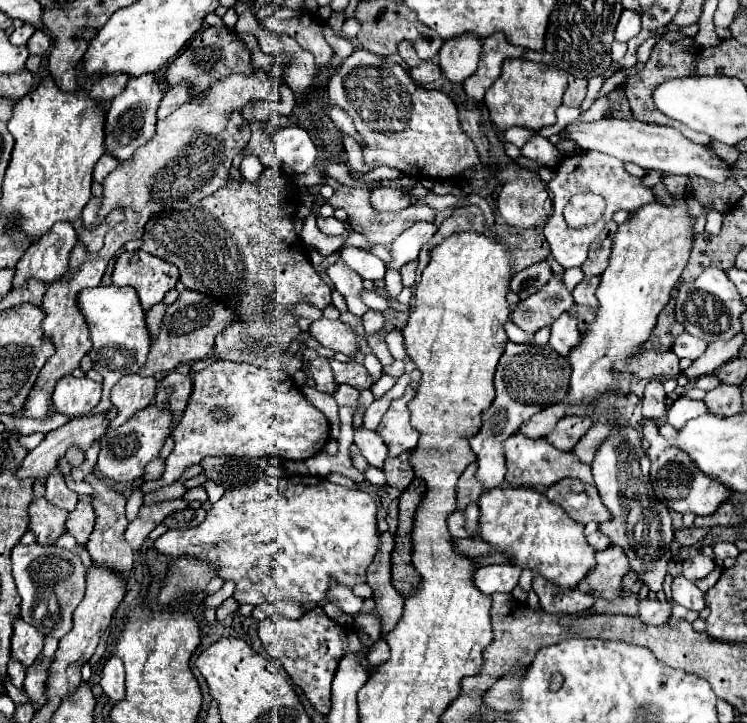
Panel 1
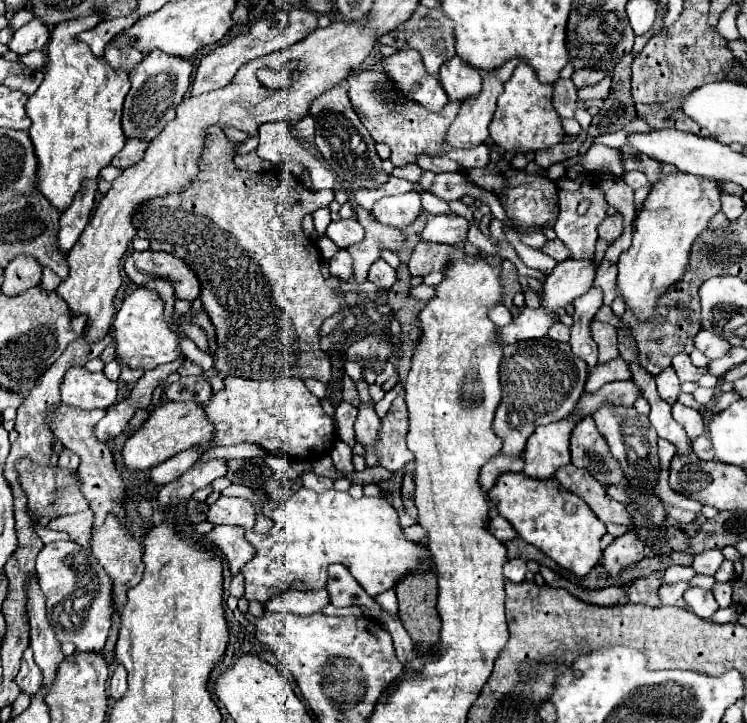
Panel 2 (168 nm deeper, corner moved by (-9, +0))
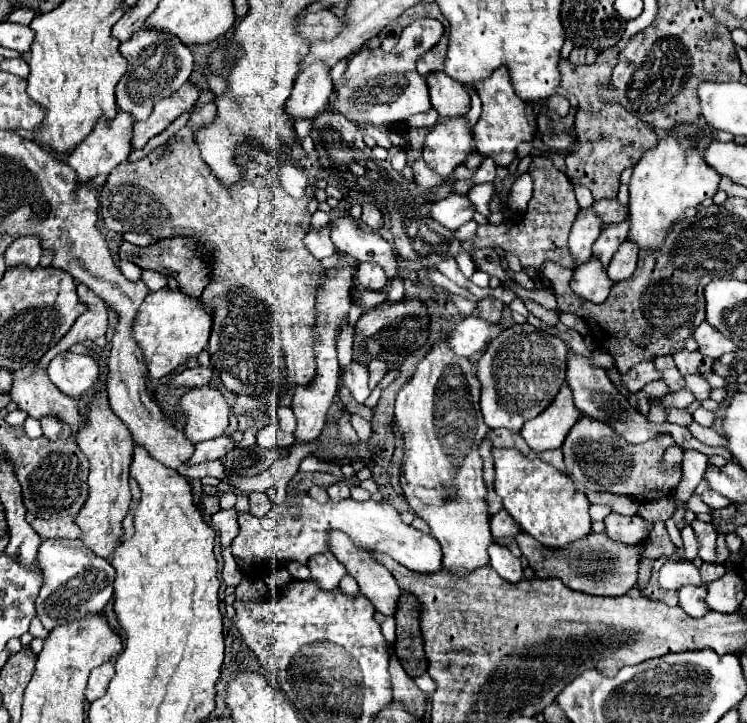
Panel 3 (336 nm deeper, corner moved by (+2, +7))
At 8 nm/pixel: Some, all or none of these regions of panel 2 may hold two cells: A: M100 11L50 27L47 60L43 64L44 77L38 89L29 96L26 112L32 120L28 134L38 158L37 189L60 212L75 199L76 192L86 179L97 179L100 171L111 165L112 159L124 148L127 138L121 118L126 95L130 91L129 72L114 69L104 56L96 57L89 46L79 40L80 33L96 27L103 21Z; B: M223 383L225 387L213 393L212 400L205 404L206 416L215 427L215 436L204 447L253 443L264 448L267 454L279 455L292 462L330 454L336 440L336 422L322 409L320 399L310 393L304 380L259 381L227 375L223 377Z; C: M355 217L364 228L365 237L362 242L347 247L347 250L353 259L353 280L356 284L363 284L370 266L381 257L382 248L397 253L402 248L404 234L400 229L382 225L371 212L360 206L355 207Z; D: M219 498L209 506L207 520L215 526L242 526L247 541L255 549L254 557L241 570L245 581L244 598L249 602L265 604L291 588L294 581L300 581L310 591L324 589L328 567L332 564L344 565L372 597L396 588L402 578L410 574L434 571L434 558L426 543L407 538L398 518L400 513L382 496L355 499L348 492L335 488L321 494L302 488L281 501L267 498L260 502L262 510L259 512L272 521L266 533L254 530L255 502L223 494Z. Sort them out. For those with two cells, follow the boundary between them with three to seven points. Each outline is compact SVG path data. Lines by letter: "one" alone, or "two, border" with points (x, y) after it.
A: one
B: one
C: one
D: one

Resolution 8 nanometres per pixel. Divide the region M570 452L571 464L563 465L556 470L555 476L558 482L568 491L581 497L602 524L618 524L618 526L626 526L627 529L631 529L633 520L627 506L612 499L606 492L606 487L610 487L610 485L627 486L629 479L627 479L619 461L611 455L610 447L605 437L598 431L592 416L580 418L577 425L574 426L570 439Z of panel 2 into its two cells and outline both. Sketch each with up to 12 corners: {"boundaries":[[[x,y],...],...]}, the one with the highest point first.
{"boundaries":[[[580,418],[570,439],[571,465],[604,488],[629,479],[598,431]],[[585,469],[556,470],[564,488],[581,497],[602,524],[633,527],[627,506]]]}

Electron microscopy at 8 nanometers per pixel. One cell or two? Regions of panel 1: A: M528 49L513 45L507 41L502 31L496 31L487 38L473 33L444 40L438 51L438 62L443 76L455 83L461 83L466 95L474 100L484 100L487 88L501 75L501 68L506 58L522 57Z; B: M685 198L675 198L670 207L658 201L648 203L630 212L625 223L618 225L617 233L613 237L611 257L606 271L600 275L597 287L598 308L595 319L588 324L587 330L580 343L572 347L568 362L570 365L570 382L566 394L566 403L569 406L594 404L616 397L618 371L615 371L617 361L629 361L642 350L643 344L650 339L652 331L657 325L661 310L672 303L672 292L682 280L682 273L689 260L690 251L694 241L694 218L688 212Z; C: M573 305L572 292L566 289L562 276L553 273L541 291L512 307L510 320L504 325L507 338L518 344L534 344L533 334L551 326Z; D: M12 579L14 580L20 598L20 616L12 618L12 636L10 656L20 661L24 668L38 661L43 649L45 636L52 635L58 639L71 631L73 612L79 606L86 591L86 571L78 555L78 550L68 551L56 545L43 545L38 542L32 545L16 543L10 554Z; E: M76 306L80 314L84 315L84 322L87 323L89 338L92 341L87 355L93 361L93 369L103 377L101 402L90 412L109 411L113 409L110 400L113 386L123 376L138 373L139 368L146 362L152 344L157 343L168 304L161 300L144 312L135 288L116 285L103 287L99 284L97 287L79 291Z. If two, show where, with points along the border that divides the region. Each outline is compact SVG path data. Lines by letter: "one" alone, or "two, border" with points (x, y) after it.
A: two, border (484, 38), (477, 68), (462, 84)
B: one
C: two, border (510, 320), (521, 328), (532, 334)
D: two, border (19, 618), (29, 622), (45, 635)
E: two, border (144, 312), (143, 322), (152, 343)

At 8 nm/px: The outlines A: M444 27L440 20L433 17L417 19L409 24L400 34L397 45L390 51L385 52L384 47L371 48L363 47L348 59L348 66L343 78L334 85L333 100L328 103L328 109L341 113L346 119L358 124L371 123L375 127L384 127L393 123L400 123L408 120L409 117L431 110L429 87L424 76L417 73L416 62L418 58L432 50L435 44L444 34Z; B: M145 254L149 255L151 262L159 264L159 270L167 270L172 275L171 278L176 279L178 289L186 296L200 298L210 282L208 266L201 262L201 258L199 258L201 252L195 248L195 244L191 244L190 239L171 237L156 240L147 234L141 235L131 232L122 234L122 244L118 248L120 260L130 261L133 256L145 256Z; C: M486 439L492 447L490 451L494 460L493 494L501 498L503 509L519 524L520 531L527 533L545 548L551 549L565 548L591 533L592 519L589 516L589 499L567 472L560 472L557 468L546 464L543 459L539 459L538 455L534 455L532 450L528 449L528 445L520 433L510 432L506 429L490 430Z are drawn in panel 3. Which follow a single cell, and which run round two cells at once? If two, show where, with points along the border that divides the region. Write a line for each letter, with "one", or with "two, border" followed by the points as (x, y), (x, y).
A: one
B: two, border (157, 240), (145, 246), (134, 245), (125, 240), (122, 241)
C: two, border (492, 449), (496, 447), (515, 448), (523, 455), (532, 454)

